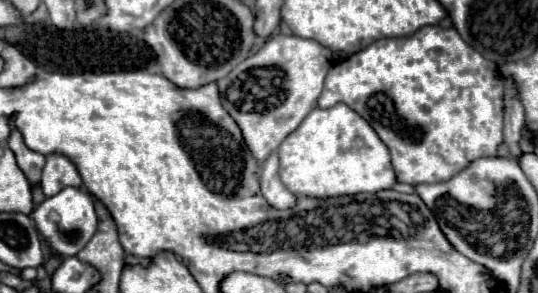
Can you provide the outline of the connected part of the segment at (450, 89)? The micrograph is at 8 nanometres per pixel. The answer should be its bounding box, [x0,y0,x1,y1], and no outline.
[318,26,504,186]

